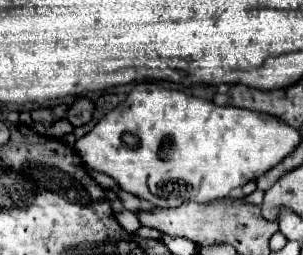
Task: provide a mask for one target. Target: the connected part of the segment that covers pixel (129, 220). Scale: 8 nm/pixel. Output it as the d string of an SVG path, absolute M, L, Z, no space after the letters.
M119 211L119 213L115 213L115 217L121 223L121 227L129 233L135 233L141 227L141 223L137 219L137 213L133 213L133 211Z

